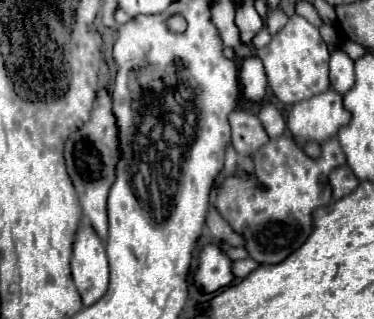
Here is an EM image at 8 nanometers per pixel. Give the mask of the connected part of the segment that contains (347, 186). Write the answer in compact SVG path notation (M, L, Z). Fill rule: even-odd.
M338 166L330 172L330 186L332 186L332 198L340 200L342 196L354 192L358 186L358 178L350 172L348 166Z

